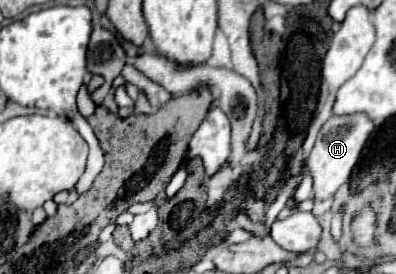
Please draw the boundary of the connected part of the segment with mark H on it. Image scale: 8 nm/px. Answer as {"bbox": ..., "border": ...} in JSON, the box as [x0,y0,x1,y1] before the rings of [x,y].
{"bbox":[308,113,374,201],"border":[[[362,113],[330,117],[322,125],[322,129],[320,129],[320,133],[316,137],[316,143],[314,143],[314,147],[312,147],[310,155],[308,155],[308,173],[310,173],[312,181],[314,181],[312,197],[316,201],[330,199],[336,193],[336,189],[350,179],[352,169],[356,167],[356,163],[360,159],[360,151],[366,145],[372,129],[374,129],[374,123]]]}

